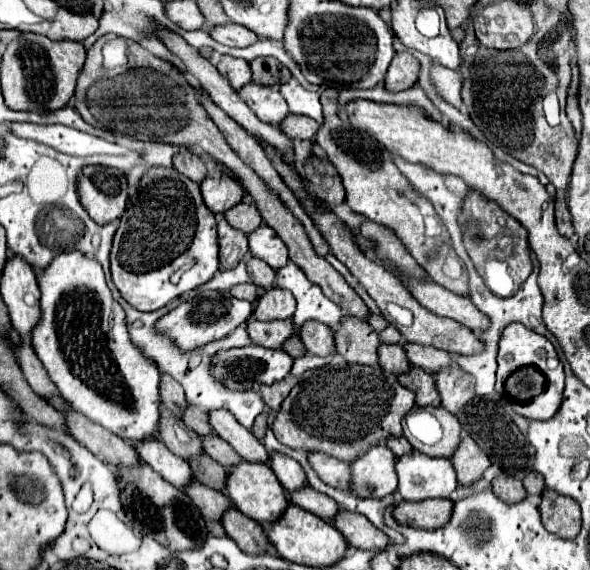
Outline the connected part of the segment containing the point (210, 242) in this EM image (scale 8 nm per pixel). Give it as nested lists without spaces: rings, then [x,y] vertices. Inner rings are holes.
[[[151,167],[141,177],[137,201],[127,205],[113,237],[111,275],[121,297],[139,311],[155,311],[197,285],[207,283],[219,267],[215,227],[215,215],[205,207],[199,183],[175,169]],[[191,261],[195,265],[183,273],[179,285],[171,285],[169,277]]]

